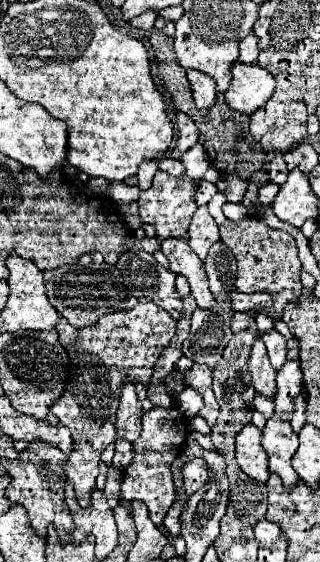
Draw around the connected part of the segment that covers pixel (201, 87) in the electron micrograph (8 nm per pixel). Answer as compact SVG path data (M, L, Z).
M187 71L189 87L193 93L193 101L197 109L209 109L215 103L215 81L199 71Z

